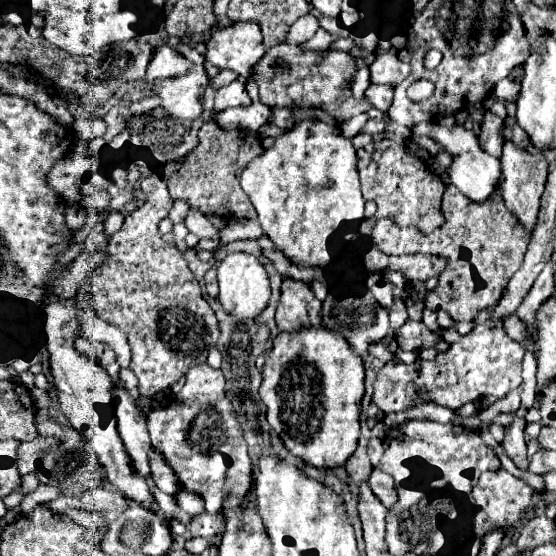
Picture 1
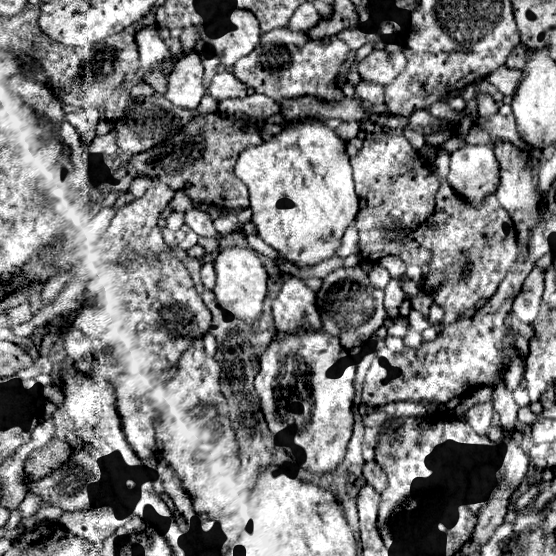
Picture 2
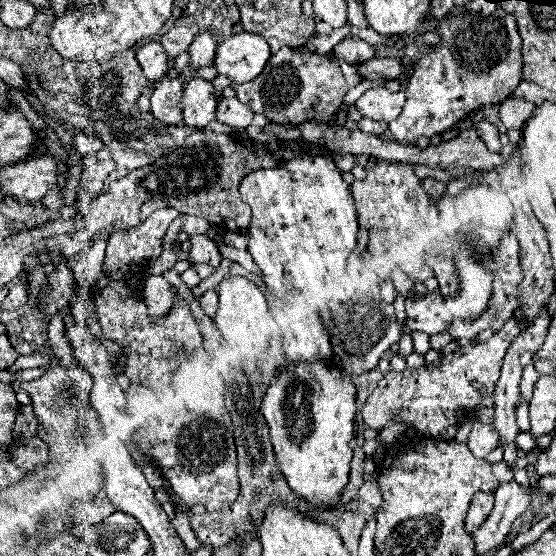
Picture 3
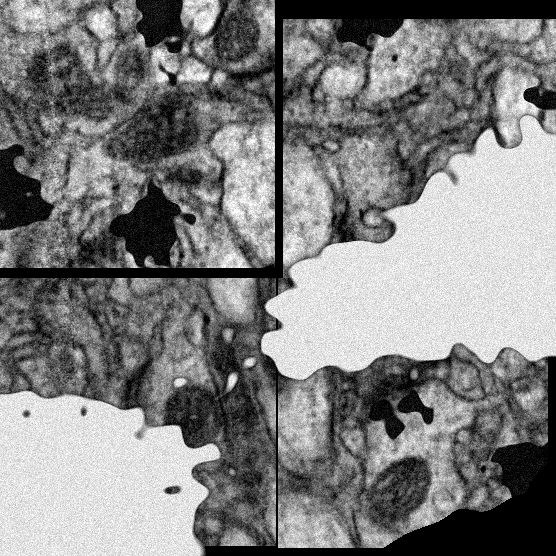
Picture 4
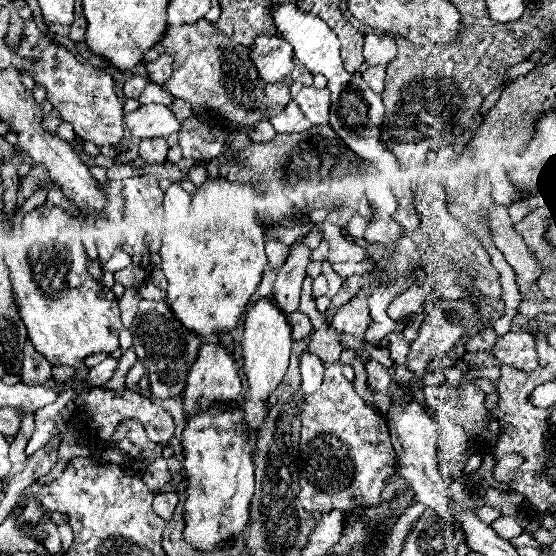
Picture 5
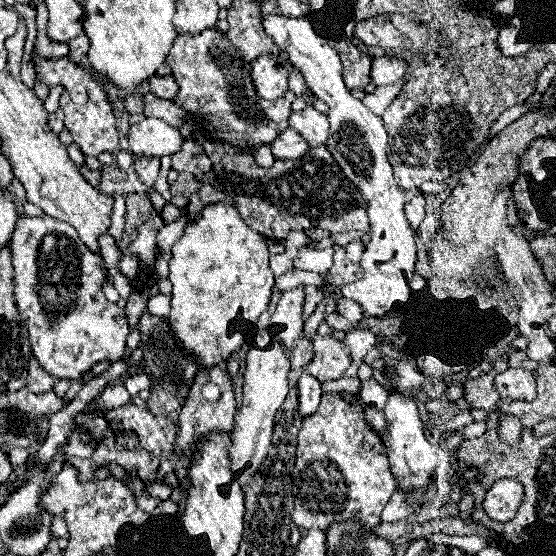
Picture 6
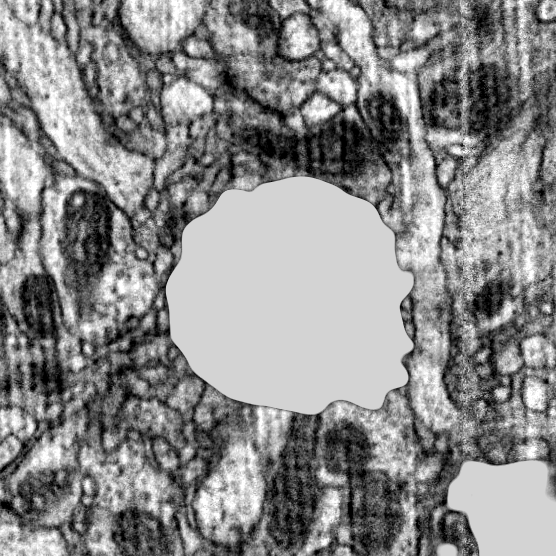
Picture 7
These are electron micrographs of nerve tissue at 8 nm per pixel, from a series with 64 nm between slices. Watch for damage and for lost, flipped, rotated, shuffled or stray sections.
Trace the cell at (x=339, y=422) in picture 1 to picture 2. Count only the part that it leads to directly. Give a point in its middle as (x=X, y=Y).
(x=306, y=382)

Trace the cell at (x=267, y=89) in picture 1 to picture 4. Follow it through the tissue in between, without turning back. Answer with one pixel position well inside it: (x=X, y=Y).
(x=258, y=30)

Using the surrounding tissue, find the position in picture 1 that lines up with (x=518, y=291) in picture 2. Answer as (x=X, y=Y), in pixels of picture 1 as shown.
(x=524, y=301)

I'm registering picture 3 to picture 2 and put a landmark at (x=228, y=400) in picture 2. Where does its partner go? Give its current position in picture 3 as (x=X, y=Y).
(x=232, y=415)

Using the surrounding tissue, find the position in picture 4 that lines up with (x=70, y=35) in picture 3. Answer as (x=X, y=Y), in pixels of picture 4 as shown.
(x=21, y=12)

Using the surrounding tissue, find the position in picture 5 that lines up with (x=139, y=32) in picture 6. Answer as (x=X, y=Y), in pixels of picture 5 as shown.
(x=134, y=20)

